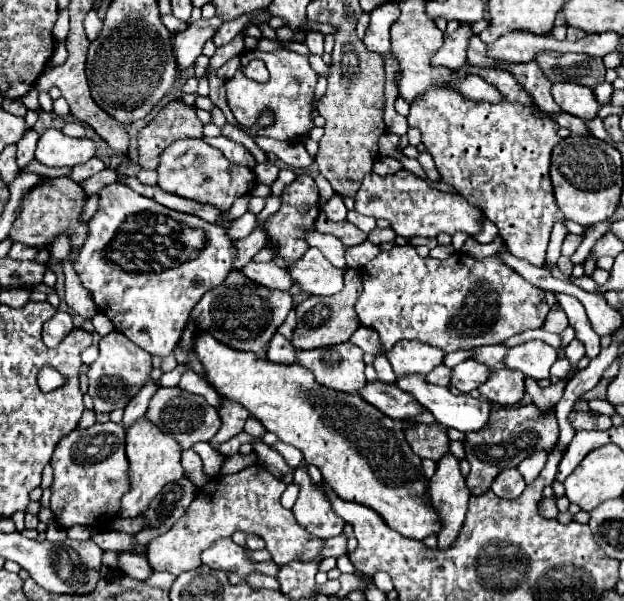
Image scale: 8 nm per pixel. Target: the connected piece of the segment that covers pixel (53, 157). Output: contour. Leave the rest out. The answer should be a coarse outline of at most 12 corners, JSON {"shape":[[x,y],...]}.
{"shape":[[47,130],[35,158],[45,166],[77,166],[93,158],[89,138]]}

